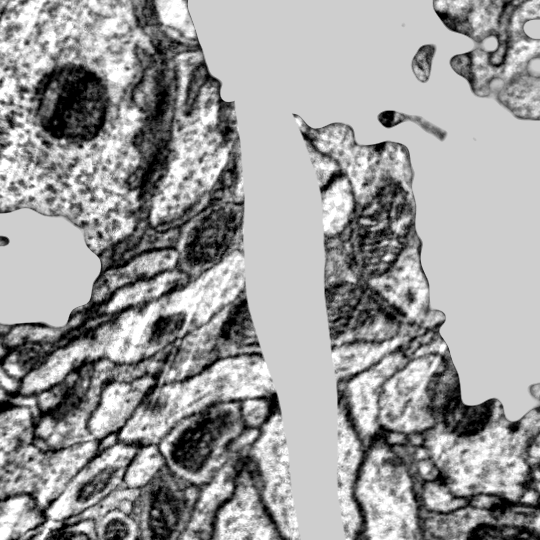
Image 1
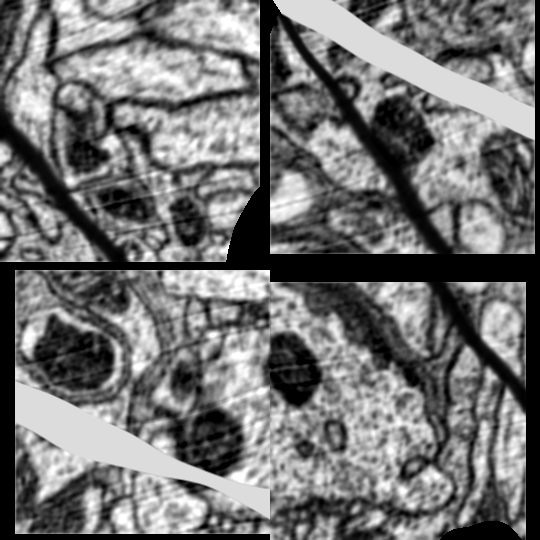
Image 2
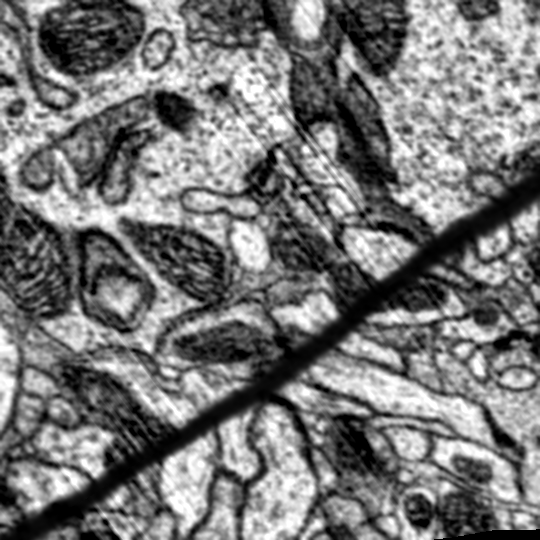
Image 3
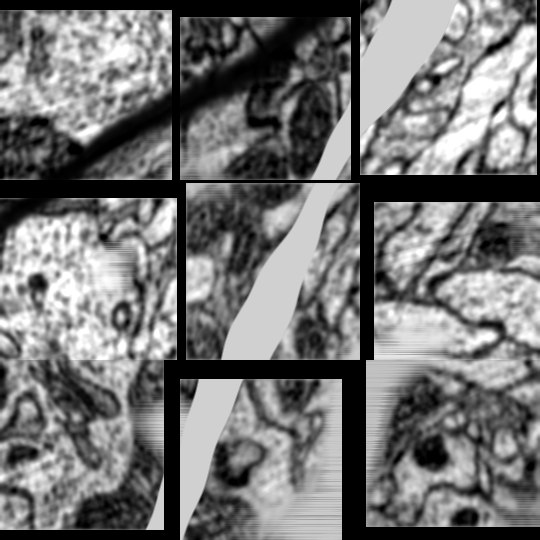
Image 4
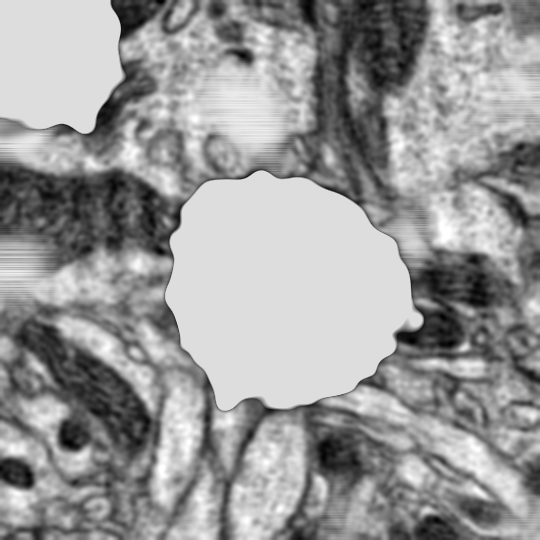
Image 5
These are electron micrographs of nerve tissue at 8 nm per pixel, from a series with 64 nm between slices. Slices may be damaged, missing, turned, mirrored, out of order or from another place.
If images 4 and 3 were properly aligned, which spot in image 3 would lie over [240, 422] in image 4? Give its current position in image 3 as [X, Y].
[160, 296]

